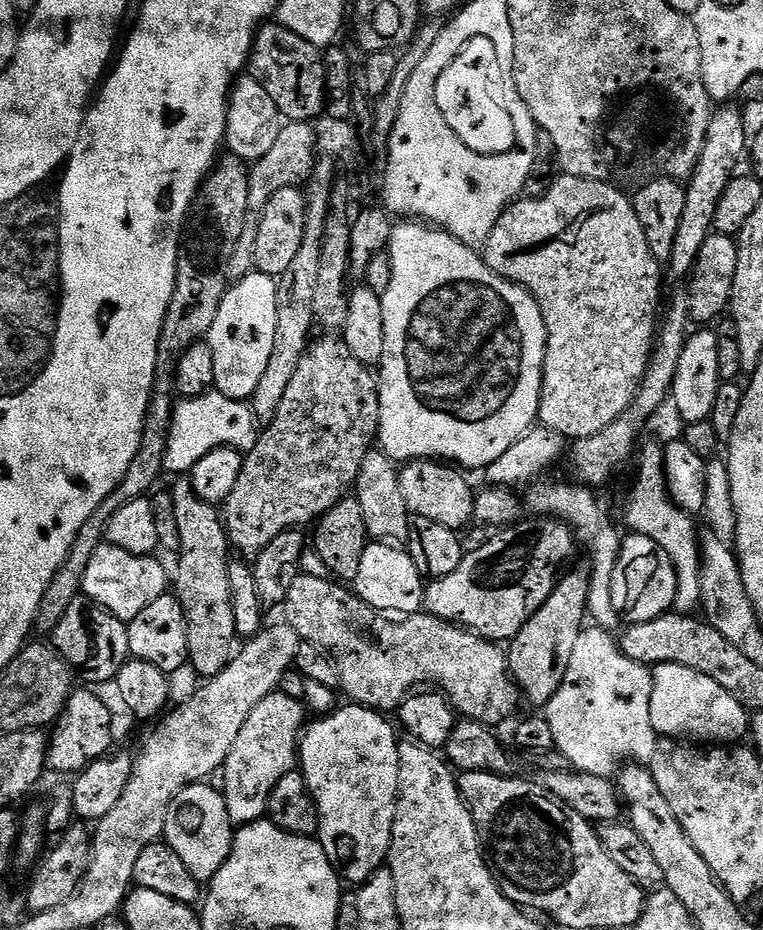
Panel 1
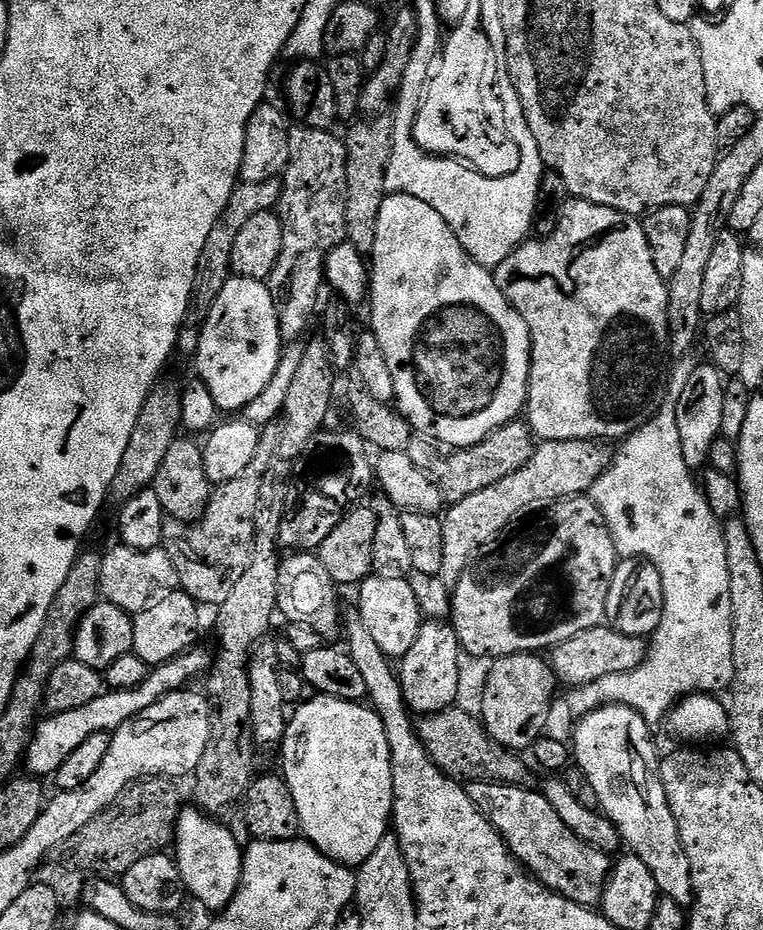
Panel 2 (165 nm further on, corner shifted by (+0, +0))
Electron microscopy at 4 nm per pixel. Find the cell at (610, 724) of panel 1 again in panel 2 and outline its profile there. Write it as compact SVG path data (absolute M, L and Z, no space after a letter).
M669 375L666 382L664 398L662 406L658 410L658 414L644 424L638 431L632 433L622 443L620 450L613 455L612 465L606 470L606 474L602 474L602 478L598 478L598 482L592 487L590 498L602 510L602 514L606 518L606 526L610 530L610 534L614 538L614 546L616 547L617 557L620 558L639 558L649 560L649 562L658 570L658 574L662 578L662 590L666 594L670 594L670 611L664 615L660 623L660 631L658 639L660 641L653 643L648 649L647 660L642 662L636 670L630 670L629 673L610 674L609 677L599 678L599 680L590 682L589 685L582 685L580 688L571 689L567 694L568 708L573 712L576 718L585 716L588 712L593 712L595 708L605 708L608 704L621 704L630 710L634 710L648 723L648 727L656 730L660 724L663 725L667 721L668 713L680 703L686 696L694 696L697 694L720 694L720 691L731 689L732 679L734 678L734 634L732 633L732 615L730 614L730 570L726 570L726 538L724 537L724 524L717 517L708 505L708 500L704 495L701 485L694 477L693 469L686 466L686 457L682 455L682 437L678 435L678 402L680 401L680 391L676 385L676 378Z

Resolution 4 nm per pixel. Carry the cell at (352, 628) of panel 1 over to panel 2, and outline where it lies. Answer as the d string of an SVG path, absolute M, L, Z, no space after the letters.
M296 552L288 554L280 561L278 570L278 602L279 615L285 616L288 624L301 624L314 630L322 638L338 633L342 628L341 601L336 601L338 586L323 572L319 555L312 552Z

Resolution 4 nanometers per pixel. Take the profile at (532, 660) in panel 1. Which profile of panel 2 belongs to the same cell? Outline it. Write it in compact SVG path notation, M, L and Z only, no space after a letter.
M534 652L497 656L491 664L488 681L484 684L481 713L479 712L484 728L490 738L503 748L508 748L511 752L527 753L545 735L547 728L544 727L552 712L552 699L556 696L556 688L558 689L552 665L543 655Z

